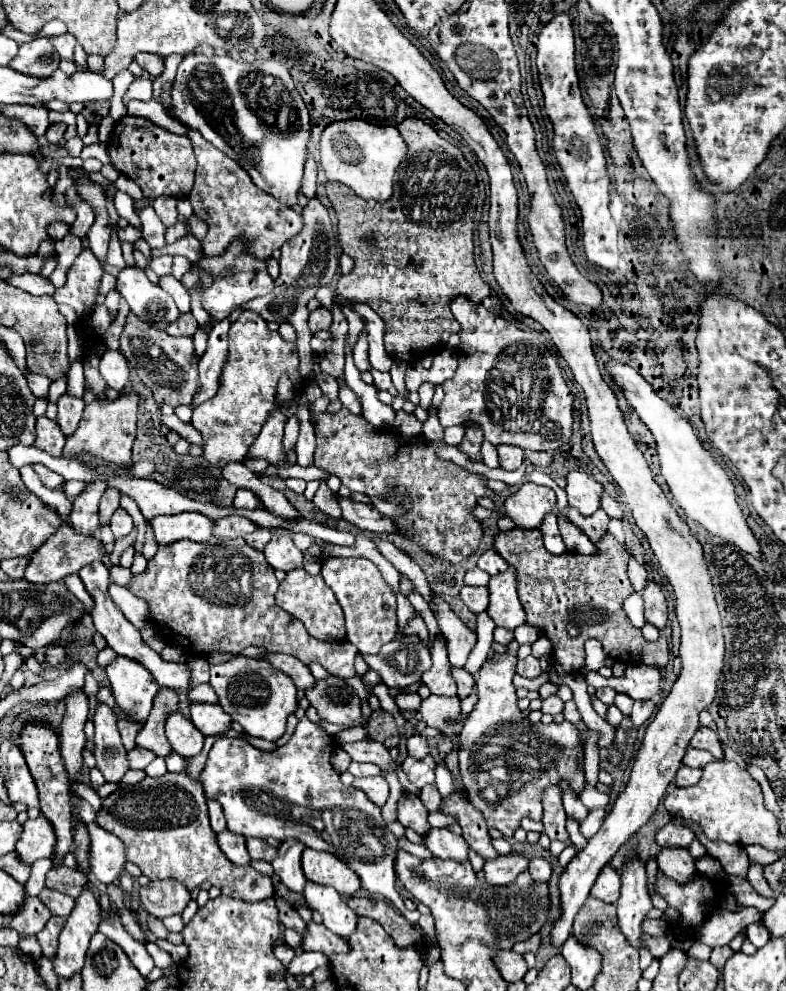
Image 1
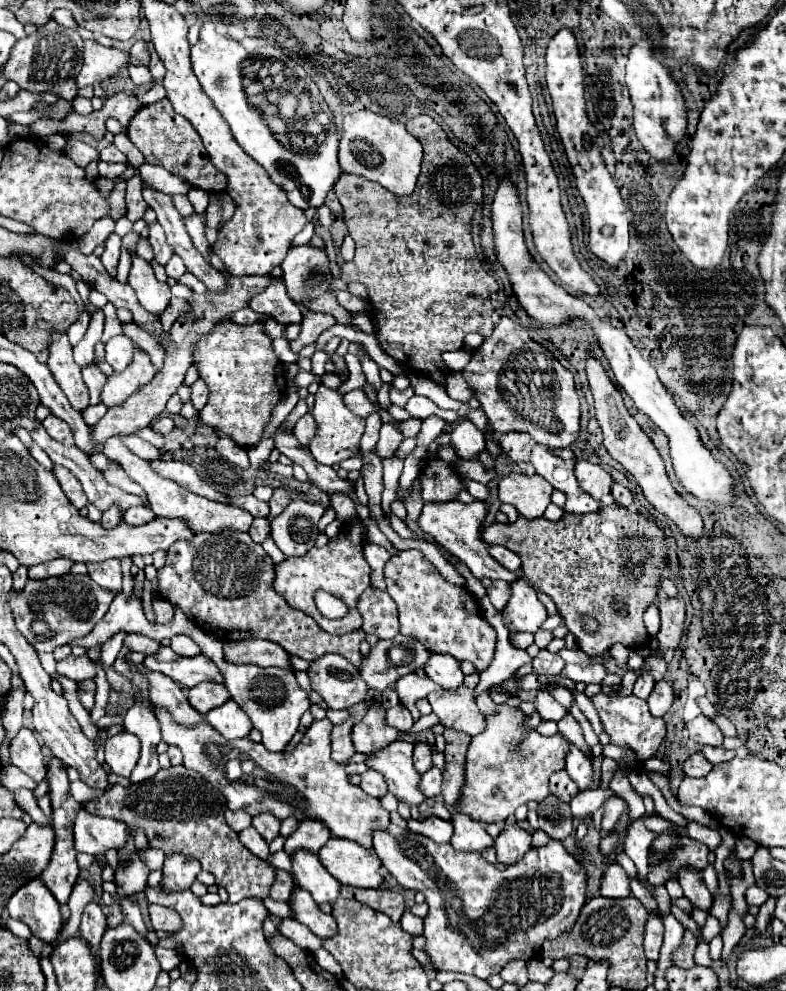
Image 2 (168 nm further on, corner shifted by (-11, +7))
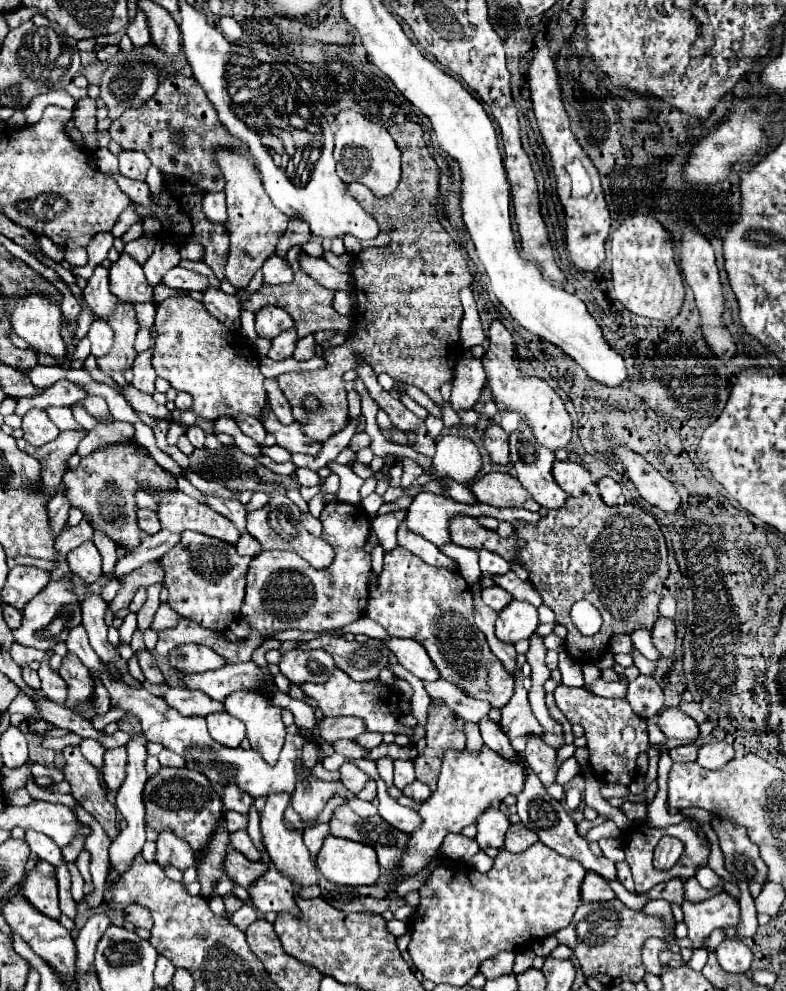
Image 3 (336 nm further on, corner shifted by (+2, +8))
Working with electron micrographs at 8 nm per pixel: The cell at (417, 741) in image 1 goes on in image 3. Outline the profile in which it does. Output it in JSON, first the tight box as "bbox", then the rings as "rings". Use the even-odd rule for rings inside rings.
{"bbox":[395,759,415,789],"rings":[[[397,759],[395,761],[395,787],[397,789],[405,789],[409,783],[415,781],[415,769],[413,769],[413,763],[411,761],[403,761],[403,759]]]}

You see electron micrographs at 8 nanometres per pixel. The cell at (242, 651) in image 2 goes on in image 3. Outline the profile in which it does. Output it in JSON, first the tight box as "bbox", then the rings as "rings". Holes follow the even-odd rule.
{"bbox":[167,645,225,675],"rings":[[[179,645],[177,649],[173,649],[173,653],[167,655],[167,661],[181,675],[203,673],[225,667],[223,657],[219,657],[209,647],[201,647],[201,645]]]}

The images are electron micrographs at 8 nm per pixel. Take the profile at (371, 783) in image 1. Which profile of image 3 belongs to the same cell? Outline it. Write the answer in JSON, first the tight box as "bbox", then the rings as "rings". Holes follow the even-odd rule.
{"bbox":[339,763,369,793],"rings":[[[343,763],[339,771],[341,771],[341,783],[351,793],[359,793],[363,789],[363,785],[369,781],[369,775],[363,773],[359,767],[355,767],[353,763]]]}

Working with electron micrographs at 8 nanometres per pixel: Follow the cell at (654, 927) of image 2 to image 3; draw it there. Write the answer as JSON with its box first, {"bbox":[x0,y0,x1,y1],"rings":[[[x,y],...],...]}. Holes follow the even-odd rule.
{"bbox":[643,939,665,975],"rings":[[[647,939],[647,943],[643,945],[643,963],[645,969],[653,975],[661,975],[661,961],[659,961],[661,949],[665,949],[665,945],[661,945],[661,939]]]}

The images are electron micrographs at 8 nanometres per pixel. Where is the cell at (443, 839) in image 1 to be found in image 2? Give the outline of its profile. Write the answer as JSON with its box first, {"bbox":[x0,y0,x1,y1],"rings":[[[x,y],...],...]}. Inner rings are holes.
{"bbox":[408,816,454,844],"rings":[[[430,816],[430,818],[426,818],[426,820],[414,820],[414,818],[410,818],[410,820],[408,820],[408,828],[410,828],[412,832],[416,832],[416,834],[422,834],[422,836],[438,842],[438,844],[440,844],[440,842],[450,842],[452,832],[454,832],[452,822],[442,820],[442,818],[438,818],[438,816]]]}

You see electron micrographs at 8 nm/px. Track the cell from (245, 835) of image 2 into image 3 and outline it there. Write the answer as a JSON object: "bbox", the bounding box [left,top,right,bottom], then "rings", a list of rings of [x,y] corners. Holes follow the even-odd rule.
{"bbox":[231,831,261,861],"rings":[[[245,831],[233,833],[233,835],[231,835],[231,845],[233,845],[237,851],[241,851],[249,861],[259,861],[259,859],[261,859],[257,847],[253,845],[251,837],[249,837]]]}

